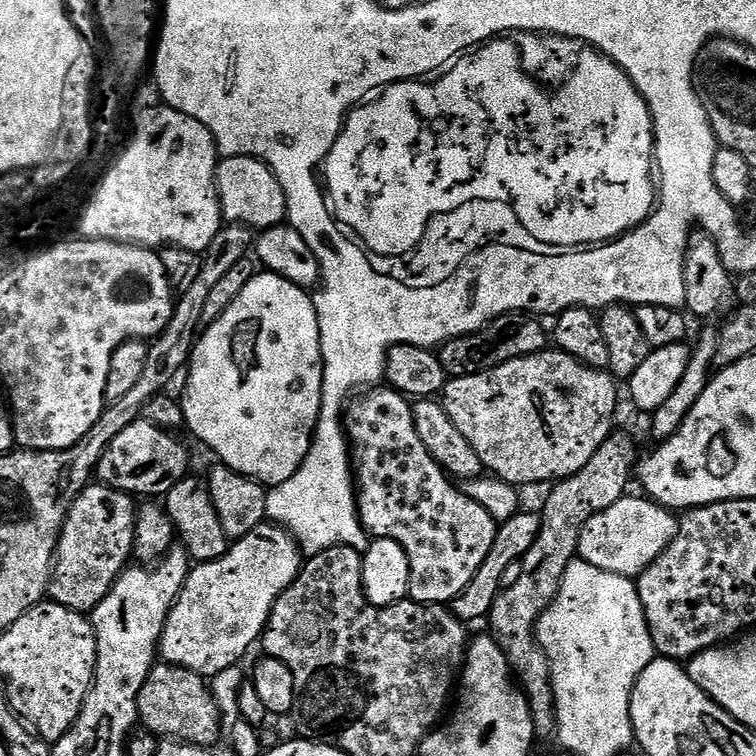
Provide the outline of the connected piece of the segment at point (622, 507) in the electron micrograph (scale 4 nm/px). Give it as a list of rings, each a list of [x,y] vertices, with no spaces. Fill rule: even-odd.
[[[624,495],[614,502],[614,506],[594,514],[594,518],[582,526],[582,534],[578,538],[578,556],[590,562],[590,566],[598,566],[598,570],[639,578],[670,546],[678,531],[678,520],[664,505],[643,495],[632,495]]]

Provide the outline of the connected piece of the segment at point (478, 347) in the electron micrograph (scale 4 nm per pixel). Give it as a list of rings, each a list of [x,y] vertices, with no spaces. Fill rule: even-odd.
[[[509,314],[492,320],[479,332],[471,332],[469,336],[459,336],[457,340],[450,340],[439,349],[438,355],[444,371],[449,377],[469,376],[496,368],[508,360],[533,356],[536,352],[545,351],[550,336],[539,324],[537,317],[532,314]]]

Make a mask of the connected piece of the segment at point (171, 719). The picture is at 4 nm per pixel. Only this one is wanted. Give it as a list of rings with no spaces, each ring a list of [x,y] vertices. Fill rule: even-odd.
[[[163,662],[153,664],[138,694],[136,715],[139,723],[153,736],[185,744],[212,746],[222,729],[220,711],[212,697],[209,681],[194,670]]]

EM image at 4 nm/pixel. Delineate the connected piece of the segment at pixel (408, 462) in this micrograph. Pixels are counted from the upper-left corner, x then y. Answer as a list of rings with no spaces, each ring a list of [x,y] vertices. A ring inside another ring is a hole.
[[[376,386],[365,391],[347,409],[346,436],[354,461],[356,510],[360,514],[360,525],[369,537],[393,540],[406,550],[412,571],[409,600],[416,604],[451,605],[452,599],[470,586],[482,562],[486,562],[496,541],[497,522],[478,502],[461,492],[440,463],[428,453],[412,417],[412,404],[394,389]]]

